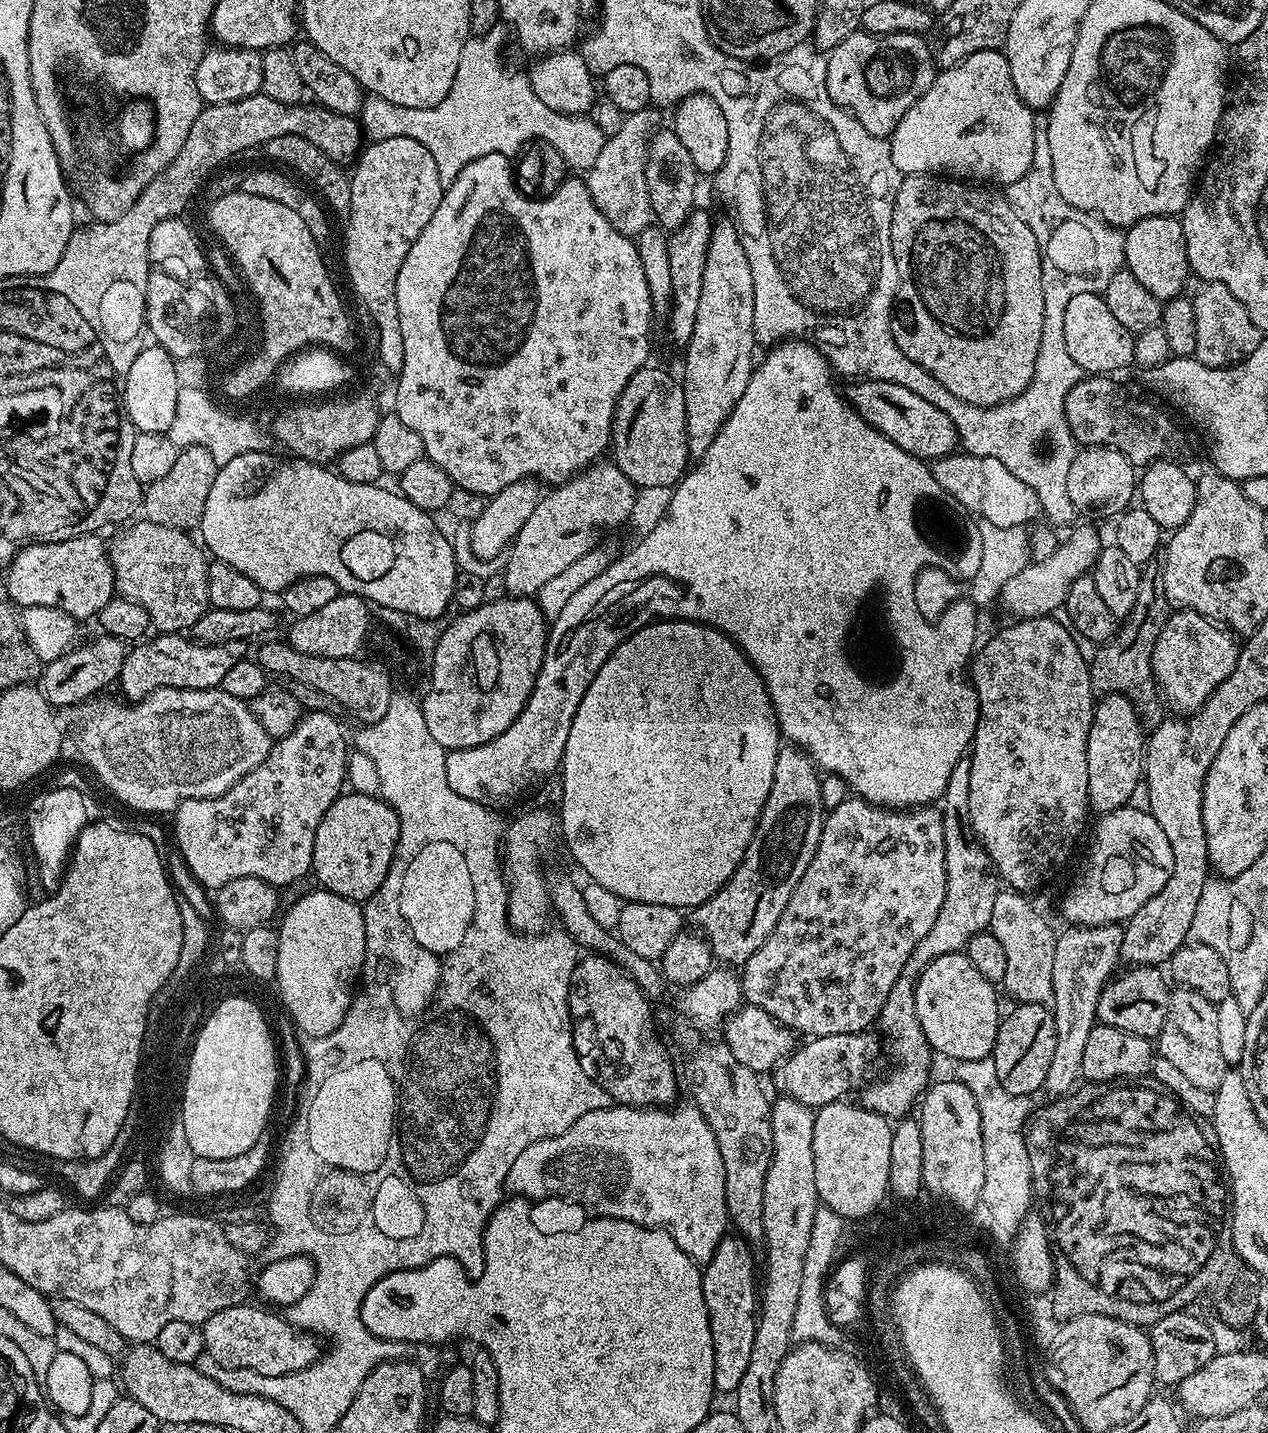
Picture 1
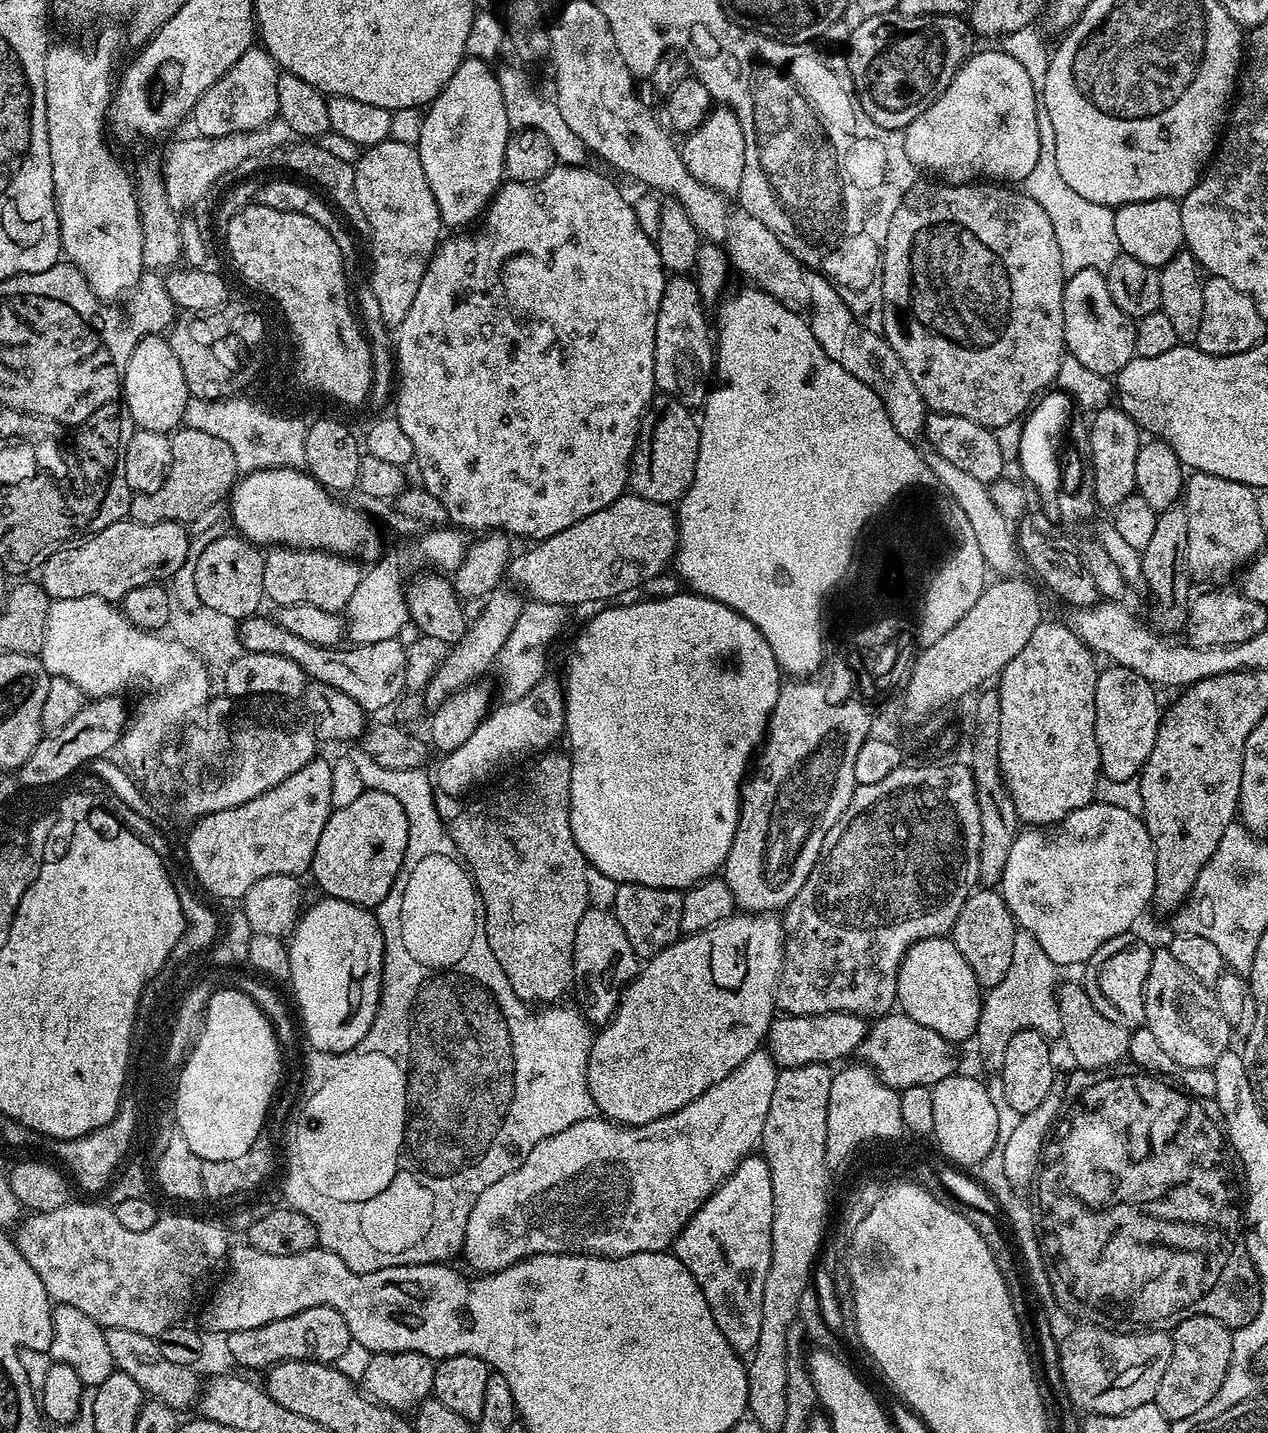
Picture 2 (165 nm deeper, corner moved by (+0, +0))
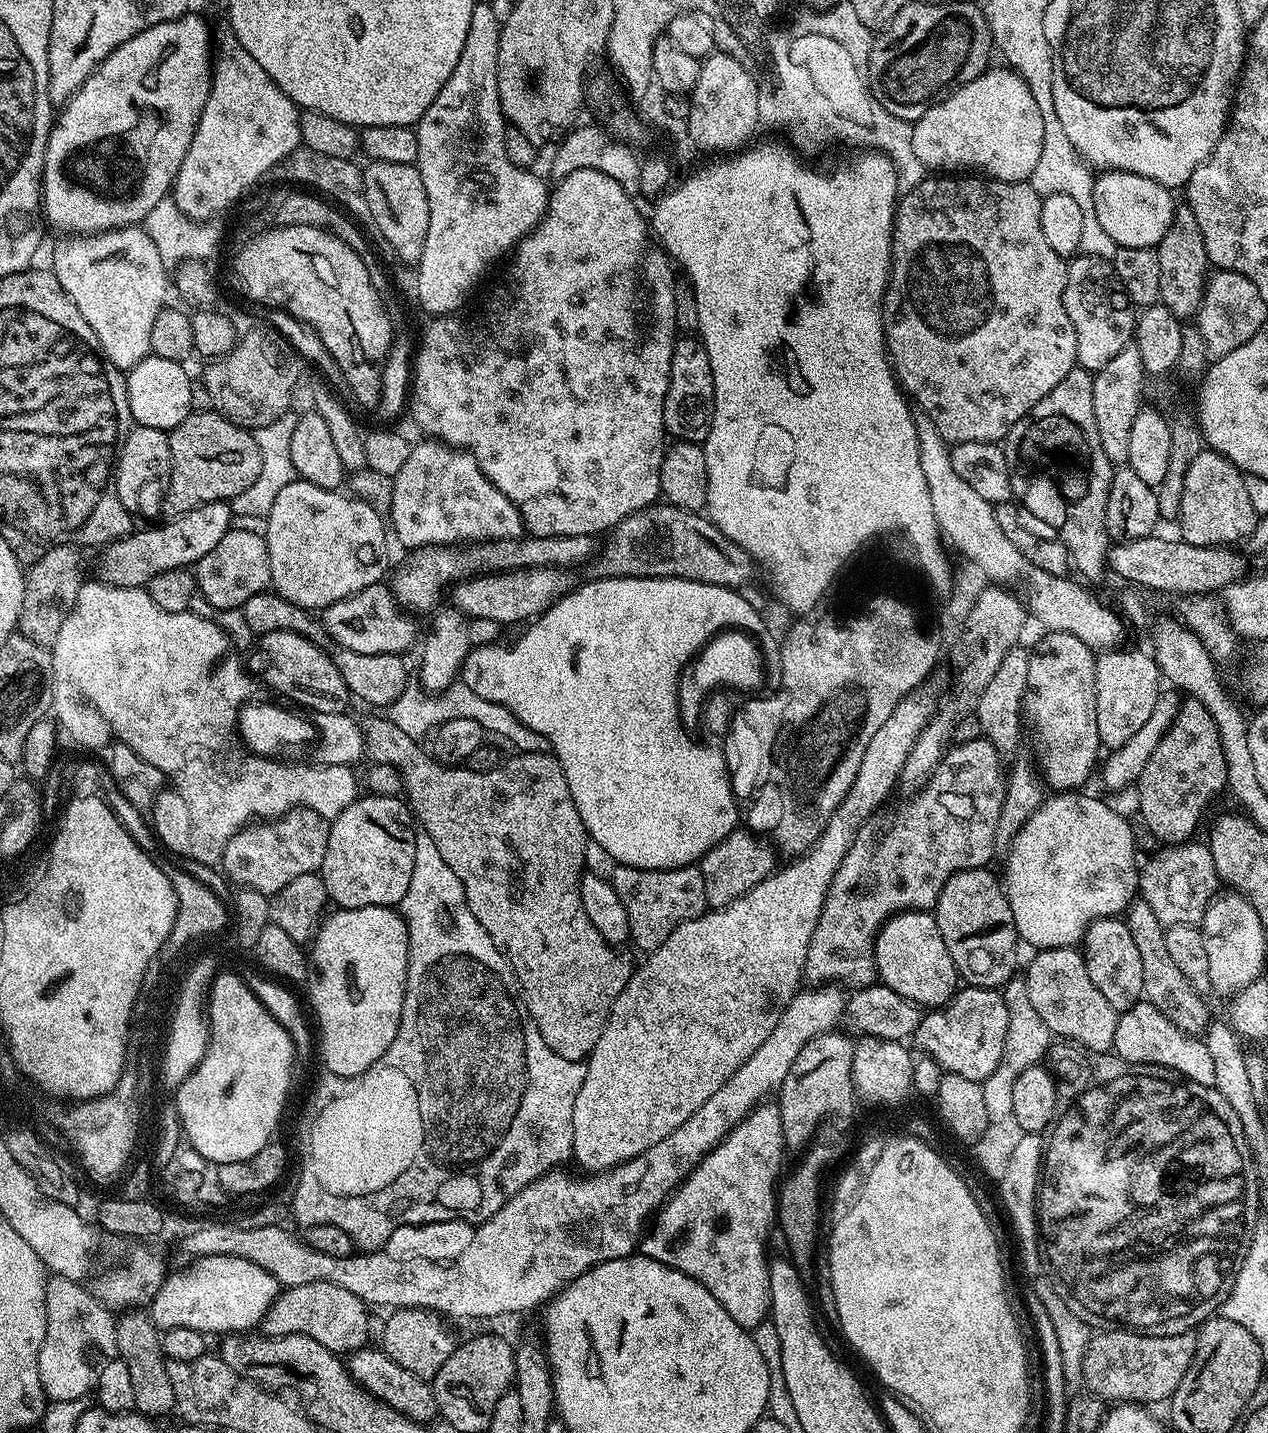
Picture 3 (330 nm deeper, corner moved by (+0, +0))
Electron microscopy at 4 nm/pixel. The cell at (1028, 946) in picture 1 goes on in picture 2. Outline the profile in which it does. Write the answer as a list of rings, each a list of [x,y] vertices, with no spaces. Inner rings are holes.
[[[1017,931],[1014,938],[1014,958],[1010,961],[1010,970],[998,986],[987,989],[982,996],[980,1021],[976,1027],[979,1047],[985,1053],[1003,1050],[1022,1031],[1040,1032],[1049,1038],[1059,1037],[1064,1027],[1060,1021],[1060,1002],[1058,999],[1058,965],[1038,946],[1038,938],[1029,932]]]

